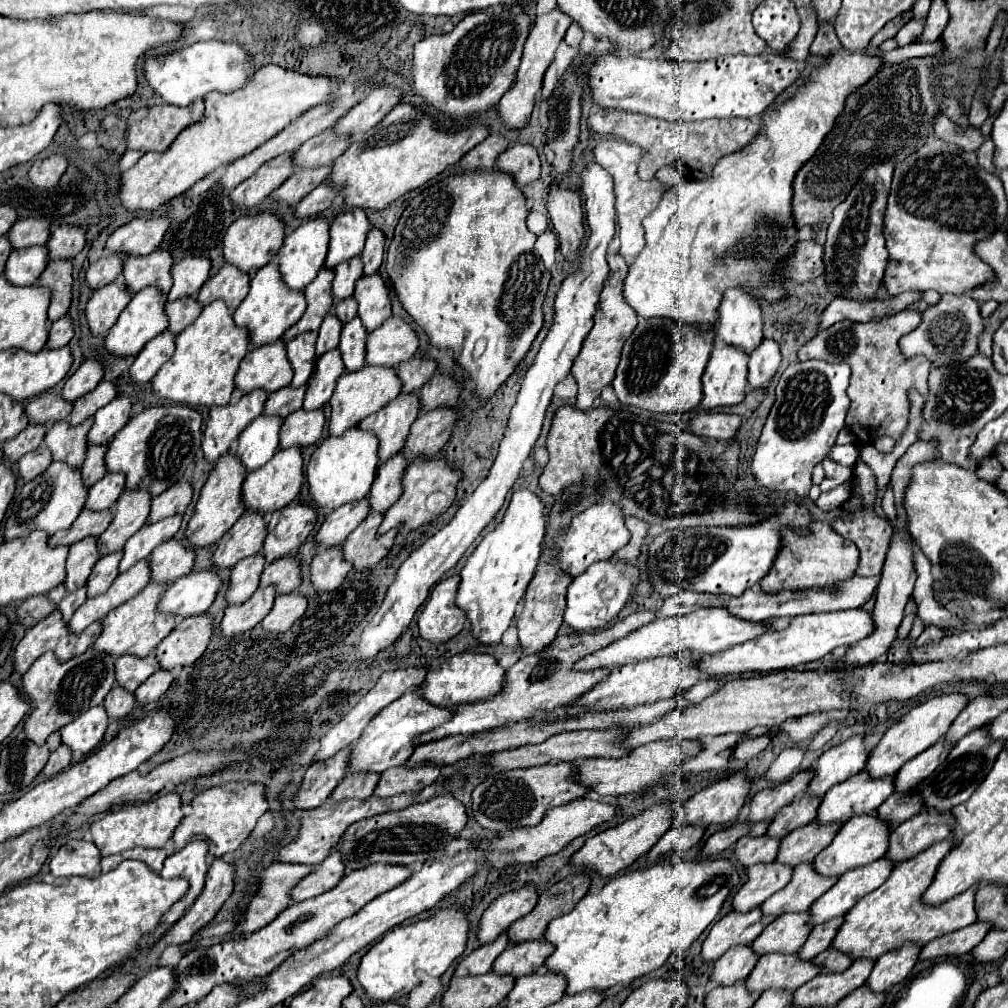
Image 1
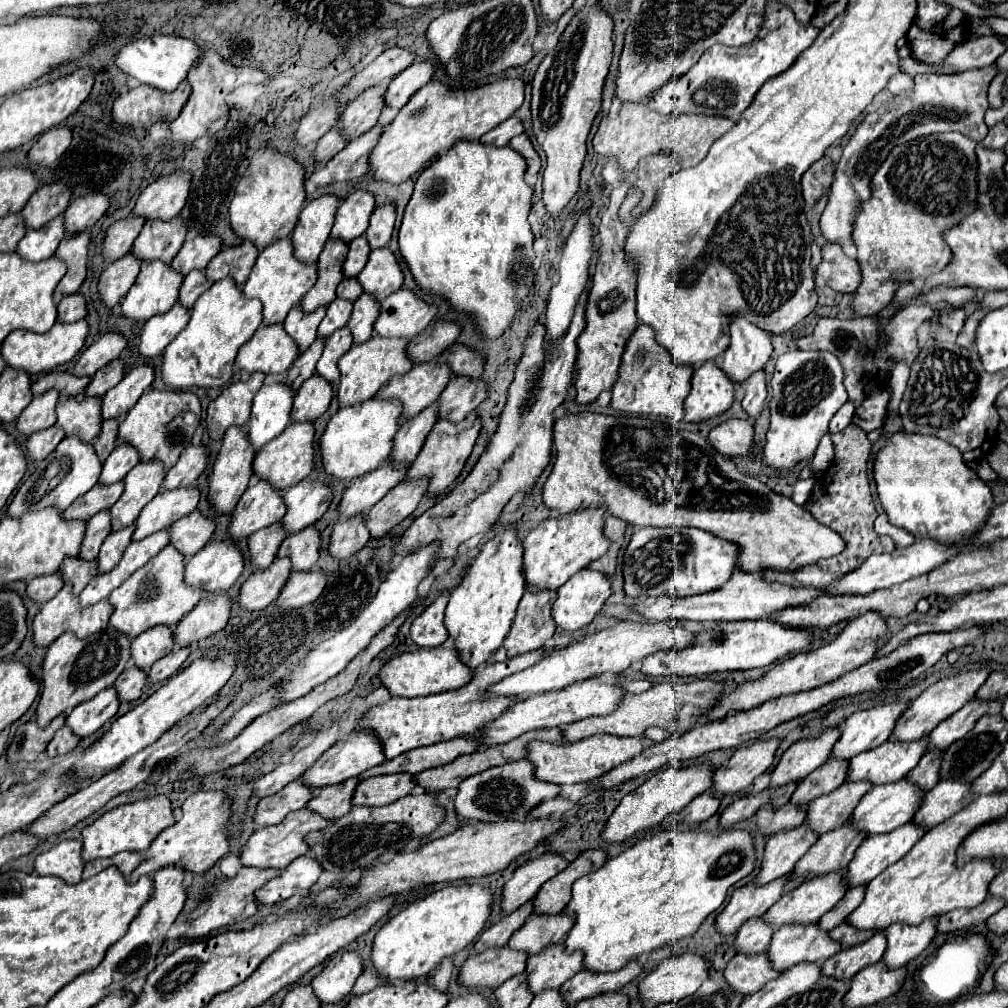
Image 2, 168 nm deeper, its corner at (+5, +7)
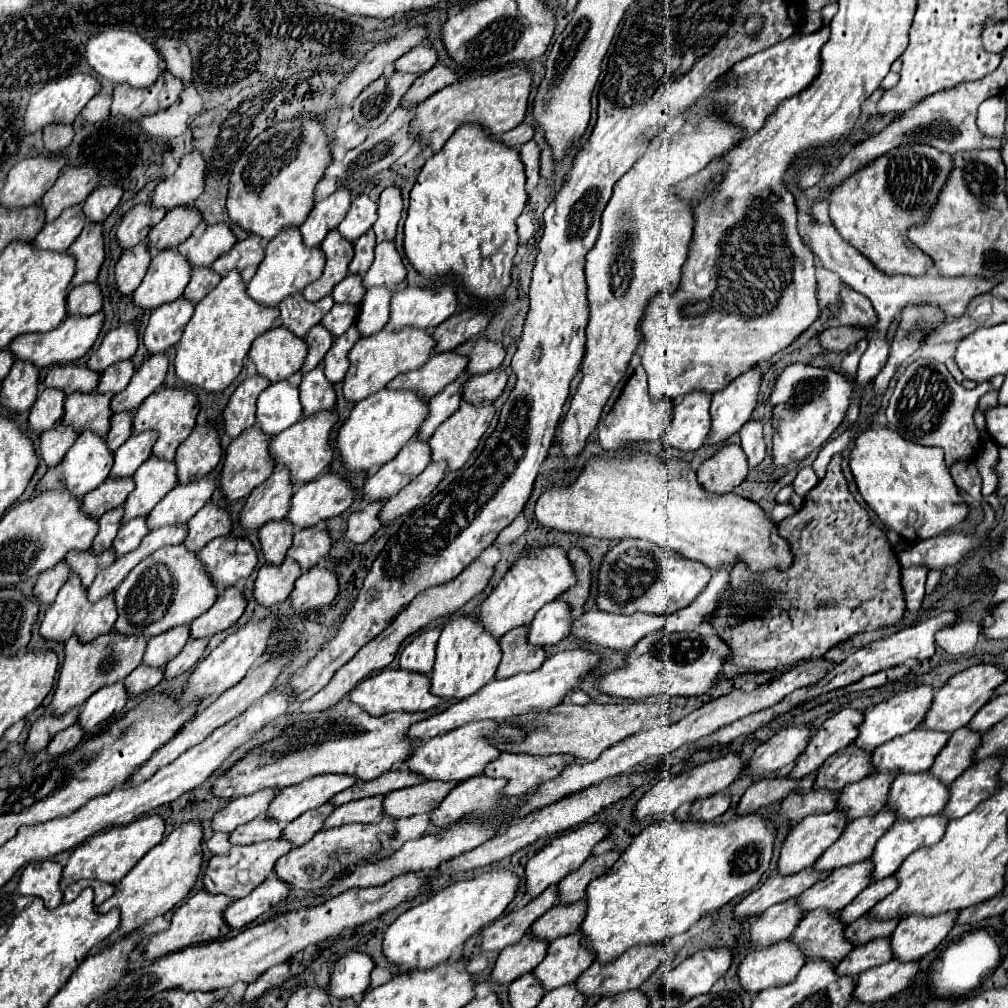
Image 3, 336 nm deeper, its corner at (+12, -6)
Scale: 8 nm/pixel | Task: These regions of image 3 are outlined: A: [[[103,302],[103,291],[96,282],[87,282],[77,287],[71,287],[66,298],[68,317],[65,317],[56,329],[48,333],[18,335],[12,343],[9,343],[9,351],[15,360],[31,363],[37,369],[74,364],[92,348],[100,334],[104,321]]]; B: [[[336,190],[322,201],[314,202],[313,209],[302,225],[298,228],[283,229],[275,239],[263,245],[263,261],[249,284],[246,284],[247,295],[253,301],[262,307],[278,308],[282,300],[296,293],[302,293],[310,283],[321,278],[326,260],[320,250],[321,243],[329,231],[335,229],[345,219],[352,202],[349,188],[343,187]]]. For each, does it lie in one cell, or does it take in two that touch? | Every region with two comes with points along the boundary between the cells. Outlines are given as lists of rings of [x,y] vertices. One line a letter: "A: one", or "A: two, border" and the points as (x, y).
A: two, border (101, 312), (94, 312), (86, 316), (68, 316)
B: two, border (298, 227), (302, 241), (311, 248), (319, 248)

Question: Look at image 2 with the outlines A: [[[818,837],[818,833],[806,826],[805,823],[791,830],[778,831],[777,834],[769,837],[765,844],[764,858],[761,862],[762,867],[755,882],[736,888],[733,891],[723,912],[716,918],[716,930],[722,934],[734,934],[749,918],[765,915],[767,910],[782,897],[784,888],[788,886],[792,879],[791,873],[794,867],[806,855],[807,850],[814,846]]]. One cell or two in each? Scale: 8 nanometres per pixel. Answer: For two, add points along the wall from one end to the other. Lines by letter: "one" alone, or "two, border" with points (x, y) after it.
A: two, border (790, 874), (781, 875), (765, 883), (754, 883)

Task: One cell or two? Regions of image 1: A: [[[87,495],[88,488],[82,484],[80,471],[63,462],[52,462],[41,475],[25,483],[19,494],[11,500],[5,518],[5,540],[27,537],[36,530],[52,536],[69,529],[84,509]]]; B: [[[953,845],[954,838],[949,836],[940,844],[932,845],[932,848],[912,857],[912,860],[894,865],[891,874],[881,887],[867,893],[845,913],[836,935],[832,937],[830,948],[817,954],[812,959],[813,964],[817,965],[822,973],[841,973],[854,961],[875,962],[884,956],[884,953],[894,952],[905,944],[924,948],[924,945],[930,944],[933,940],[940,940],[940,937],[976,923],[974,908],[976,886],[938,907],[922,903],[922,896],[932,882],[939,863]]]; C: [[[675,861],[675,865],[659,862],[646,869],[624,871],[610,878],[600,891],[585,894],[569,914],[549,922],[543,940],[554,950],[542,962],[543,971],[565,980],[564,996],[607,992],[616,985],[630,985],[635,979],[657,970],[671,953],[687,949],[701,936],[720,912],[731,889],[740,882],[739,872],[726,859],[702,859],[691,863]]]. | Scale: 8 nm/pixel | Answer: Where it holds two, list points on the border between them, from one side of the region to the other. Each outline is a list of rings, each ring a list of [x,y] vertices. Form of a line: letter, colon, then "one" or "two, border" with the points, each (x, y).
A: one
B: two, border (829, 948), (842, 952), (852, 961)
C: one

